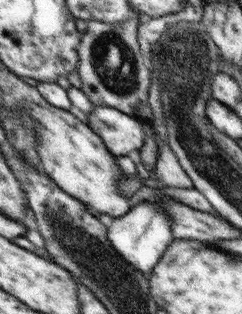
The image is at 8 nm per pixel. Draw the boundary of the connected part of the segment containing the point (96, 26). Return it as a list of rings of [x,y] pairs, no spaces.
[[[127,19],[121,24],[109,24],[98,20],[87,22],[77,47],[79,55],[78,74],[82,80],[81,91],[95,105],[112,107],[130,117],[151,122],[152,109],[148,104],[151,84],[149,62],[140,51],[136,37],[139,21]]]

